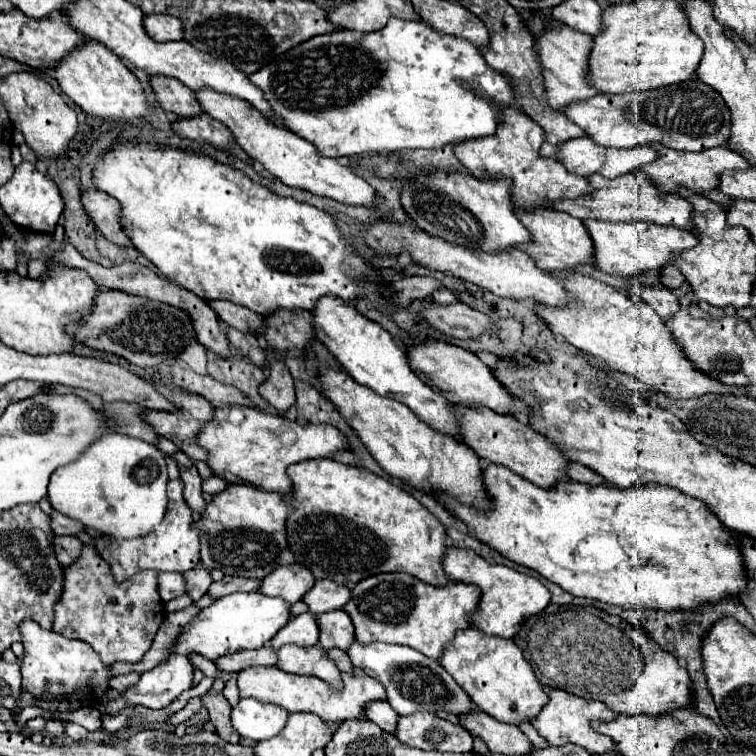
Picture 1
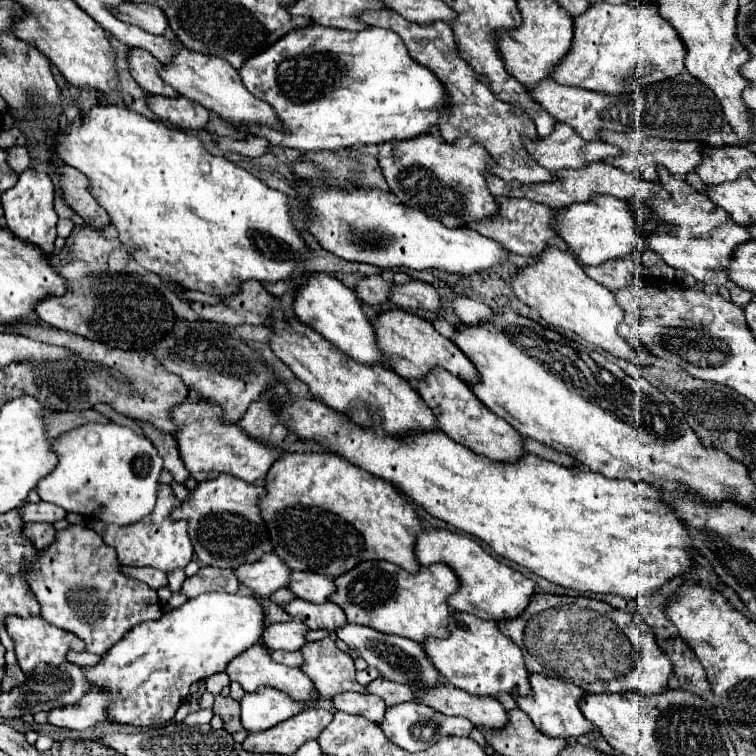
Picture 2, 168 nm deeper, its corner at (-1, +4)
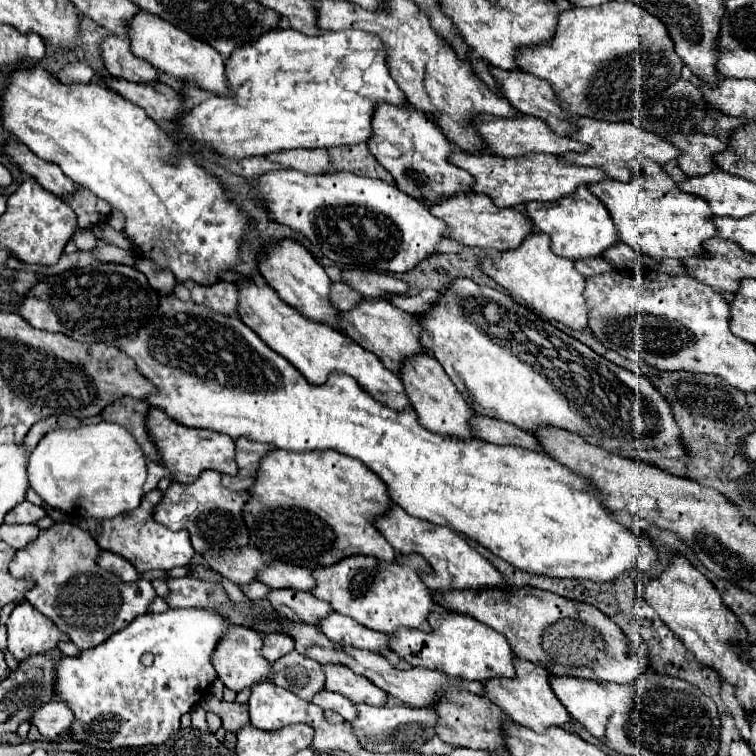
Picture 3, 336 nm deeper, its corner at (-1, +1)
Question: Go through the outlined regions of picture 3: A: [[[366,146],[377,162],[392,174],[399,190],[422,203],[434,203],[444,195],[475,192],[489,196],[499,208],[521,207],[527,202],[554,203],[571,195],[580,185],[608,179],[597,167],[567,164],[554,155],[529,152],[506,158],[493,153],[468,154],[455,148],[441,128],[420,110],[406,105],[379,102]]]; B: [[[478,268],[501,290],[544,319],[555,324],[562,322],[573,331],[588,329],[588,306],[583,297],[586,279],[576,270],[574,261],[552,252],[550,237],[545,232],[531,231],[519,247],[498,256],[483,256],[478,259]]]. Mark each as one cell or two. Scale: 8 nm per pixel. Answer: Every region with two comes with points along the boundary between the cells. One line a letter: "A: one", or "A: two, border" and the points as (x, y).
A: two, border (455, 149), (449, 154), (449, 159), (473, 178), (471, 191)
B: one

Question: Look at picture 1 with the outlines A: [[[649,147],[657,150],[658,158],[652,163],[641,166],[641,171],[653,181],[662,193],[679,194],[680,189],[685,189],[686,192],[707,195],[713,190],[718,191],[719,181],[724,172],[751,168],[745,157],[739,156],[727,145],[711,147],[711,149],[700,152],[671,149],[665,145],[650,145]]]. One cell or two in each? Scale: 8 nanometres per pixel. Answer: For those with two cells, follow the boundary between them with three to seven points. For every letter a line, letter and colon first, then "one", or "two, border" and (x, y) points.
A: one

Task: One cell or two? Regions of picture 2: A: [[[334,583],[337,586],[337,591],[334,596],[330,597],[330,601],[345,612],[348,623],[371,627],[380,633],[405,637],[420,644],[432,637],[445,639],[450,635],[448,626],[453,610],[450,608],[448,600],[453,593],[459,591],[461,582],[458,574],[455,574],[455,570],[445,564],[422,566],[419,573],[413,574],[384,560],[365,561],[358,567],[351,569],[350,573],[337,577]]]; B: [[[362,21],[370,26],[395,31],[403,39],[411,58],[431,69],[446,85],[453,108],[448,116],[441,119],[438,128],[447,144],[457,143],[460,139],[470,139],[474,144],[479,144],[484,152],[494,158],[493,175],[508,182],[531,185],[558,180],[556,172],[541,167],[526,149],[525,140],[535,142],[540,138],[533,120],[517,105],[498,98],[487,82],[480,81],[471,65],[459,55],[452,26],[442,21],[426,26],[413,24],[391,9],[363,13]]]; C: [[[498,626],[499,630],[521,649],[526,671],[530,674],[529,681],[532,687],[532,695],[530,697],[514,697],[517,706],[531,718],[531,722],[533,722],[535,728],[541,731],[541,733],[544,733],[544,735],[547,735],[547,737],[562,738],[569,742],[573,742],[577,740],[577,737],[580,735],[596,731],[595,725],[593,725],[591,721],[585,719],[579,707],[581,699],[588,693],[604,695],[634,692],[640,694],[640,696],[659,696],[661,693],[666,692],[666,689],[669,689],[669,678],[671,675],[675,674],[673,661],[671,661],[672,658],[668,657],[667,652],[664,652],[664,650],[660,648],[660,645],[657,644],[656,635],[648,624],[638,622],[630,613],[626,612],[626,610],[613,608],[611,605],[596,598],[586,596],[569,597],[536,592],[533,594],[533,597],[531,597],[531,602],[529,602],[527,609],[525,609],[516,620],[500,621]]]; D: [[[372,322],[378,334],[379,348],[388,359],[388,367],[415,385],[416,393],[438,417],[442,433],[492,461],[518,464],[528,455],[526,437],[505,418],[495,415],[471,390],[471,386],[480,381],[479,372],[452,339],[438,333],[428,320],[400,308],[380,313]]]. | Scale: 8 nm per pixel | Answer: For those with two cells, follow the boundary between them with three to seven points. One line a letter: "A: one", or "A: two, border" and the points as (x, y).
A: one
B: one
C: two, border (530, 674), (537, 672), (545, 676), (571, 682), (578, 686), (585, 694)
D: two, border (413, 383), (421, 380), (429, 372), (439, 367), (444, 368), (470, 386)

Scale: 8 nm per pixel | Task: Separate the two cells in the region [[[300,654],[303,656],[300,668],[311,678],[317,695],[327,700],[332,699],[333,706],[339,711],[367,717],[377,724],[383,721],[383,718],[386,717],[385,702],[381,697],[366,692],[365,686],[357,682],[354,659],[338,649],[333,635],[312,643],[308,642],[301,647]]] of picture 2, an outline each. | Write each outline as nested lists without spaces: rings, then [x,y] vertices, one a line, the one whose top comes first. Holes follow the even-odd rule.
[[[333,635],[303,645],[301,669],[314,683],[317,695],[327,700],[346,692],[366,693],[357,682],[354,659],[340,651]]]
[[[358,692],[341,693],[333,697],[333,706],[351,715],[361,715],[367,717],[373,723],[381,723],[386,717],[386,705],[381,697],[376,695]]]

